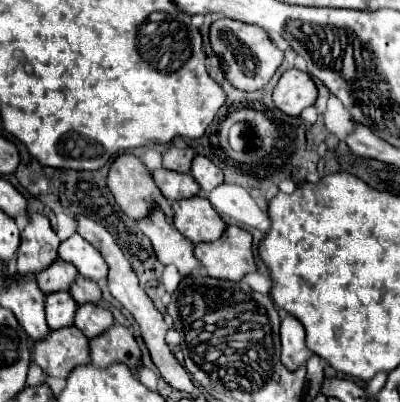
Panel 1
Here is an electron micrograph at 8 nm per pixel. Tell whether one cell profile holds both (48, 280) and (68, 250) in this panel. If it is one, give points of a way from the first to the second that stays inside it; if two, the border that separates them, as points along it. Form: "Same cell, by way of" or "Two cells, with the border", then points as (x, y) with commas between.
Two cells, with the border (58, 258), (62, 259), (63, 261), (66, 261), (67, 263), (70, 263), (71, 265), (74, 265), (77, 268), (78, 275)

